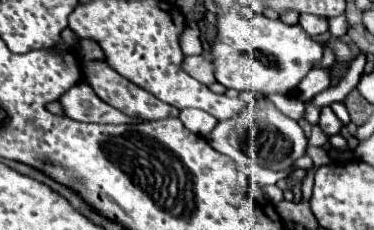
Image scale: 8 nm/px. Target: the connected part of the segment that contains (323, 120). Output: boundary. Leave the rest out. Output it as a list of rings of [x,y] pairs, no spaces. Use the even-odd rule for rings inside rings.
[[[324,106],[324,108],[322,108],[318,126],[322,128],[322,132],[324,132],[326,136],[334,136],[334,134],[338,134],[338,132],[342,130],[342,122],[336,118],[336,114],[332,112],[330,106]]]

